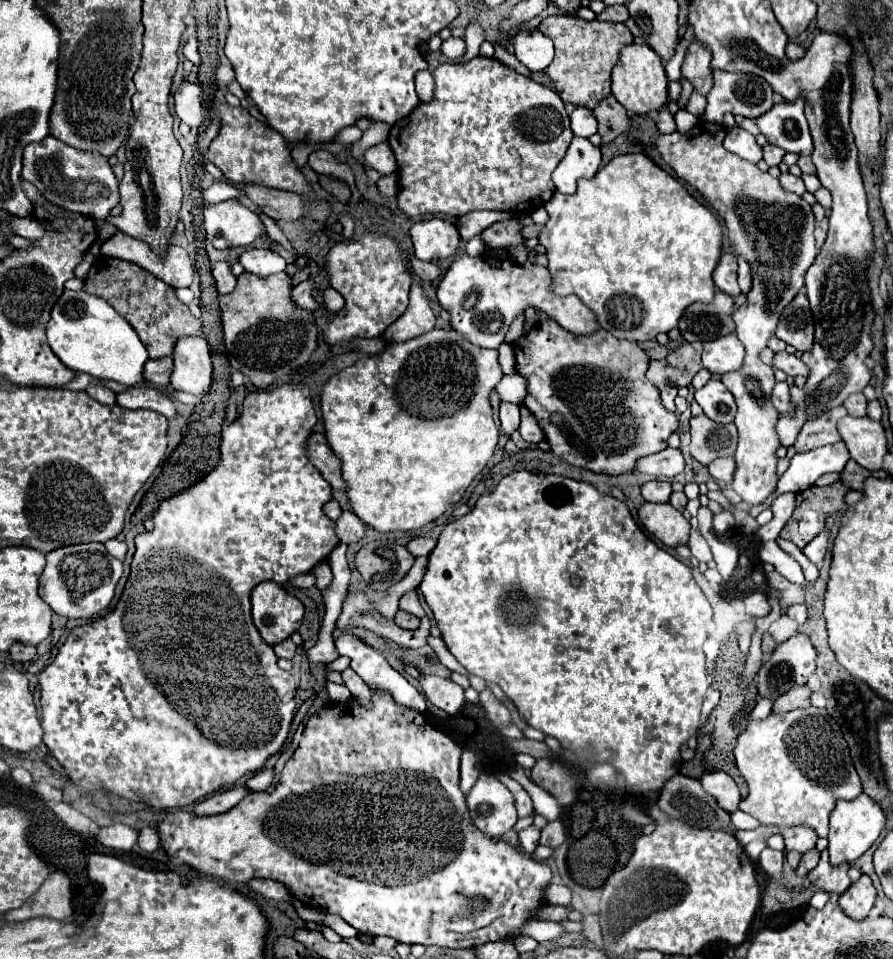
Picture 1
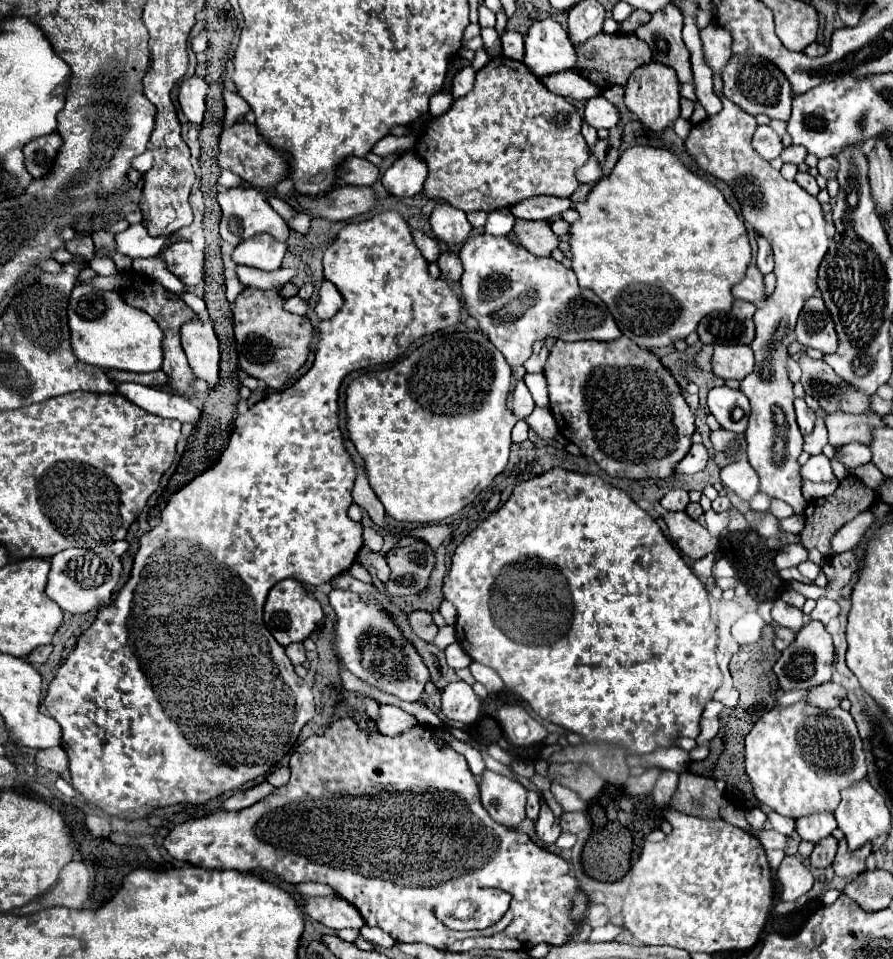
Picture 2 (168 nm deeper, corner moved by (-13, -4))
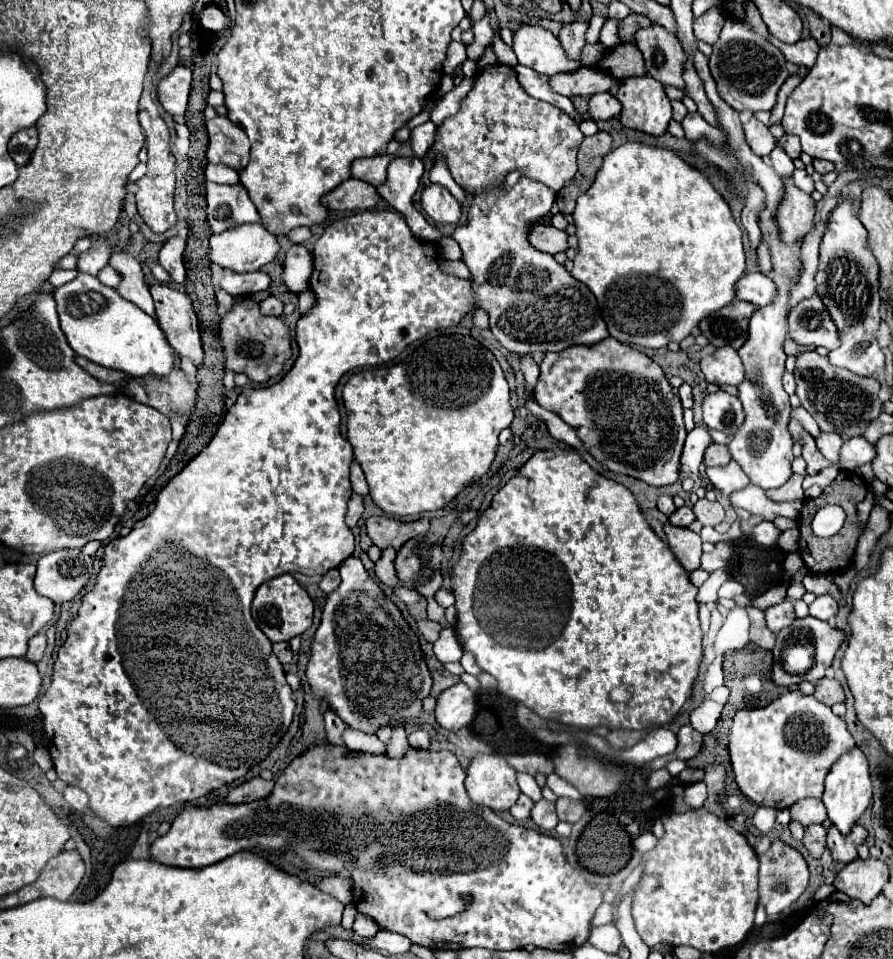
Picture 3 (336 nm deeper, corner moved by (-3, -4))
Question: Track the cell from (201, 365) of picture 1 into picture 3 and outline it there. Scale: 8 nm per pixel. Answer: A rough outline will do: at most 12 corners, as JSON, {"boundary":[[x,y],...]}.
{"boundary":[[150,286],[170,346],[196,366],[204,360],[188,294]]}

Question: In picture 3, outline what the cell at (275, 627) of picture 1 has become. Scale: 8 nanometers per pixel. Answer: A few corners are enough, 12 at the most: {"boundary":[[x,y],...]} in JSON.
{"boundary":[[290,574],[260,584],[252,616],[270,642],[300,636],[314,604]]}

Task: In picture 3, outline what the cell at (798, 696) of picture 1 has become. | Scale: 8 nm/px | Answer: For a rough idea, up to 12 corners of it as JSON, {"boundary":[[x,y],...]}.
{"boundary":[[822,678],[814,696],[834,706],[844,702],[844,690],[838,680]]}

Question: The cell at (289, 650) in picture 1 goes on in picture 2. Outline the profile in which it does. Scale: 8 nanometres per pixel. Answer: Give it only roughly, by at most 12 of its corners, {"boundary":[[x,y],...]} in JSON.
{"boundary":[[302,644],[286,646],[286,656],[290,662],[304,664],[306,654]]}

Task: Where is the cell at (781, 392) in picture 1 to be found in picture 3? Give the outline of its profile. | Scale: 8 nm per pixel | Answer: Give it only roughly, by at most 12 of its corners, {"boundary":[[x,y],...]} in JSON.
{"boundary":[[800,406],[792,410],[792,416],[802,428],[818,438],[820,428],[816,420]]}

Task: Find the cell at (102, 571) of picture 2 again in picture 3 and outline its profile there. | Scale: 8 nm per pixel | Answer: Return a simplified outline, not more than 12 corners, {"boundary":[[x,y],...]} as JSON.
{"boundary":[[56,550],[38,560],[34,588],[64,604],[90,582],[92,558]]}

